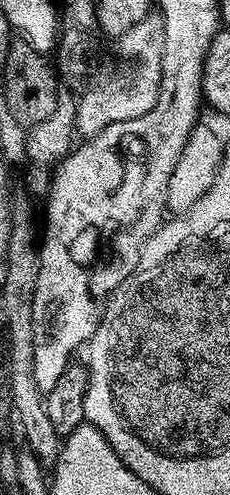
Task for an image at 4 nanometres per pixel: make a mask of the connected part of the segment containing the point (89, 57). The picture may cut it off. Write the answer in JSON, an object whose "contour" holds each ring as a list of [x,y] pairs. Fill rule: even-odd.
{"contour":[[[130,24],[130,27],[115,32],[111,39],[114,47],[103,49],[101,49],[103,35],[98,26],[89,33],[81,25],[70,27],[73,27],[70,31],[62,30],[60,32],[59,42],[55,48],[55,56],[57,55],[55,67],[60,80],[72,89],[76,97],[75,129],[78,134],[85,137],[97,134],[113,122],[135,119],[155,107],[162,77],[162,59],[160,57],[135,57],[136,25]]]}

